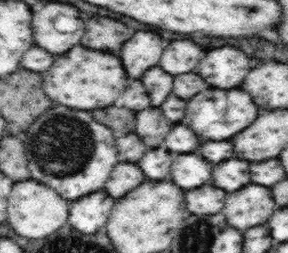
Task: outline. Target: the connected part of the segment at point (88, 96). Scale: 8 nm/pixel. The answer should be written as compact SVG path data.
M80 45L56 57L52 67L44 71L42 77L44 77L44 93L52 101L72 109L82 109L82 111L94 111L94 109L112 105L128 85L128 77L122 67L122 61L116 55L92 51Z

